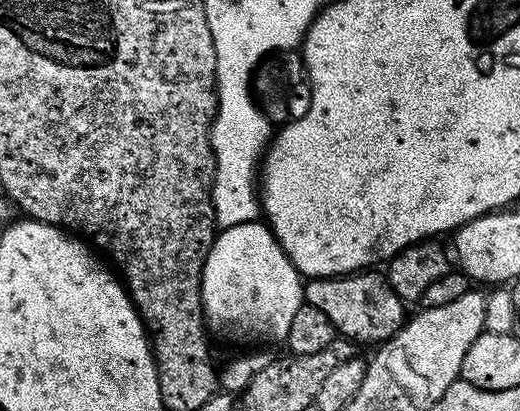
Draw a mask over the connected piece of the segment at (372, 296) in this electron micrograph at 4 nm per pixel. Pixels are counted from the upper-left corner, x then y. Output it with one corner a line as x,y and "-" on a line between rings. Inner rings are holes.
365,269
359,273
341,275
334,279
308,279
304,283
304,301
314,305
314,309
318,309
321,313
326,313
326,317
330,317
330,325
334,325
337,336
350,339
357,345
363,345
363,343
382,344
387,339
391,339
393,335
397,335
400,328
404,326
406,304
403,299
398,297
398,293
394,293
387,278
381,272
379,275
376,271
379,270

